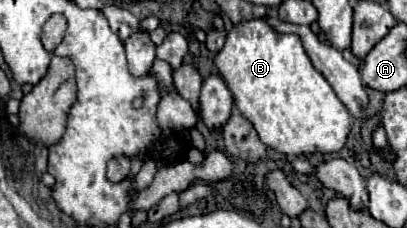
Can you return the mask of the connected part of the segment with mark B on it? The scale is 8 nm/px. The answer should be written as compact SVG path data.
M264 18L240 22L228 32L226 44L216 54L214 64L234 96L238 112L252 122L260 140L266 146L288 156L308 156L308 154L332 154L346 144L346 138L352 128L352 116L346 110L346 106L338 100L326 78L312 66L296 34L278 34L270 30Z

